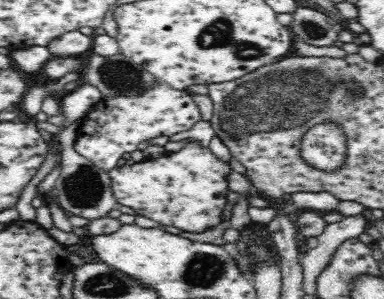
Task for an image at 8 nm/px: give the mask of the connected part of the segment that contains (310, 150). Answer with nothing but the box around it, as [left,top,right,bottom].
[298,120,349,173]

